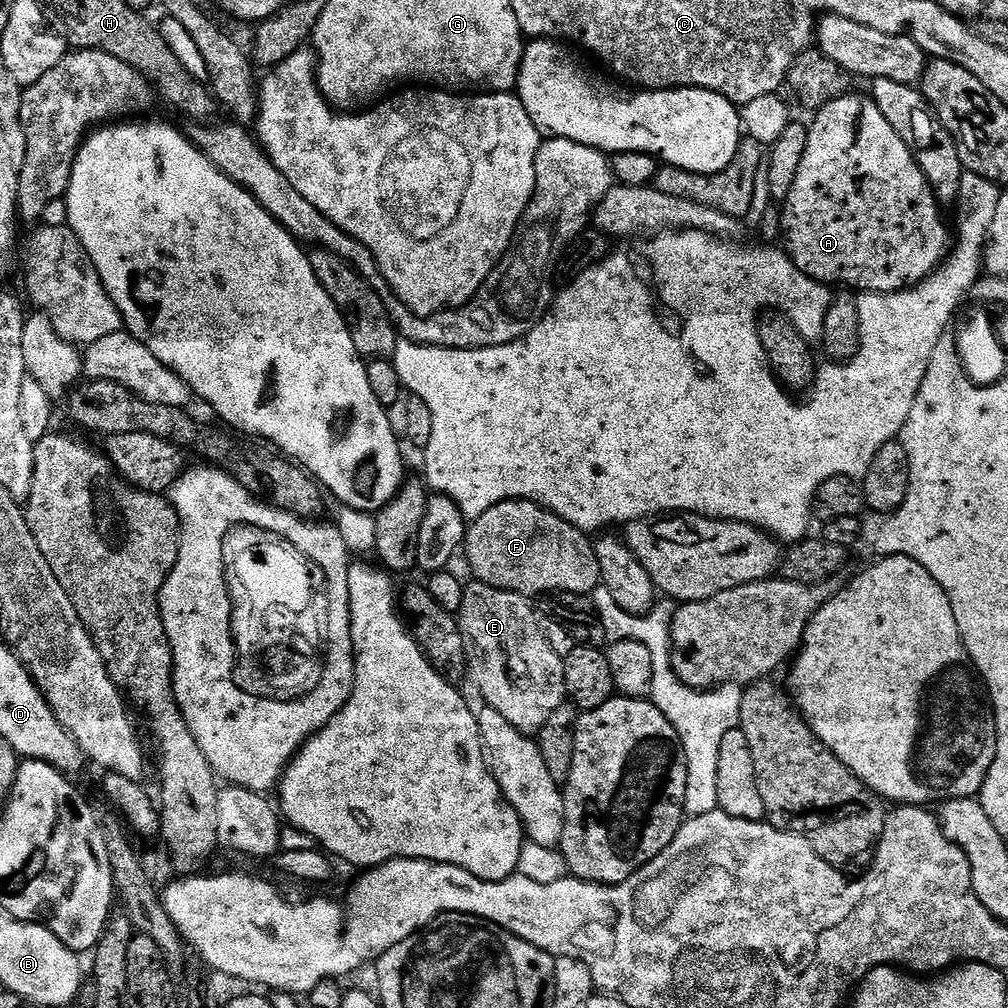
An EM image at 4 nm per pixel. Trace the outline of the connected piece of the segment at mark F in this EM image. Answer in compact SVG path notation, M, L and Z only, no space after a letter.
M509 498L486 510L478 519L467 525L462 541L462 556L468 559L472 572L481 584L516 592L520 596L535 598L543 592L555 594L569 592L588 596L601 585L599 558L596 557L593 541L585 533L566 522L555 512L541 508L533 500Z

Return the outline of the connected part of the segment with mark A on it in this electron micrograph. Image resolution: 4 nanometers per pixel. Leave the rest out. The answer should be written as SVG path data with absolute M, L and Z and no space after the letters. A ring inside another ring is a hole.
M845 94L841 96L841 99L844 104L836 102L836 108L827 104L824 108L819 109L815 113L816 121L808 128L808 145L802 158L804 172L798 170L797 176L800 178L800 184L794 182L792 186L796 189L796 196L790 196L792 198L792 216L788 216L788 232L782 236L782 240L792 240L792 250L786 255L800 272L804 272L805 275L811 276L815 281L823 282L825 285L844 286L847 280L852 280L848 288L859 290L861 293L896 292L927 279L943 264L950 251L948 228L944 225L943 218L940 217L939 210L941 211L941 209L938 207L938 201L933 196L929 182L916 162L916 157L912 155L906 142L902 142L902 138L890 126L890 122L886 122L886 118L882 118L876 103L870 98L864 97L863 100L862 97L853 96L853 94ZM856 172L860 172L860 176L864 176L864 180L856 180Z

